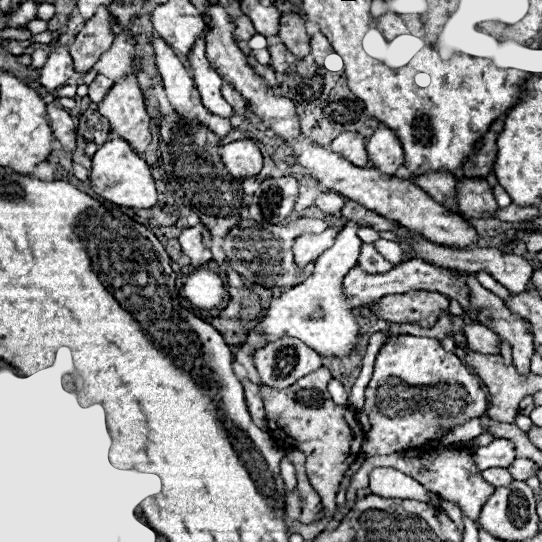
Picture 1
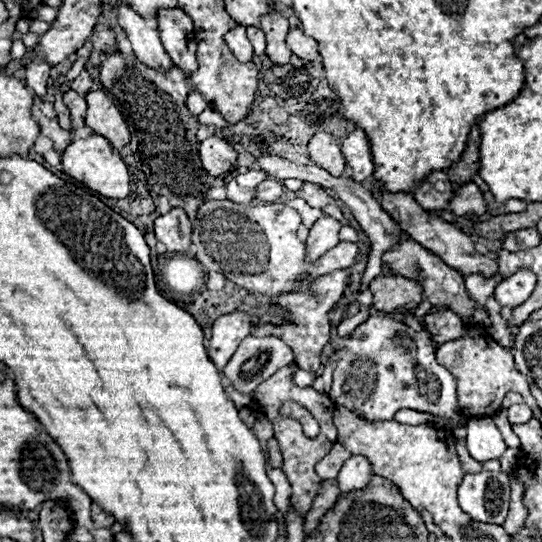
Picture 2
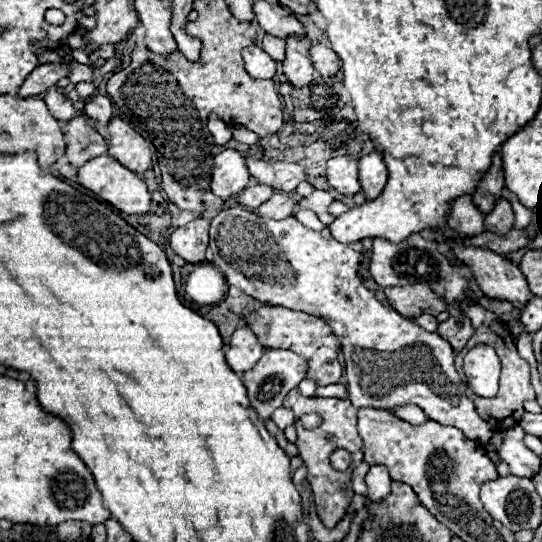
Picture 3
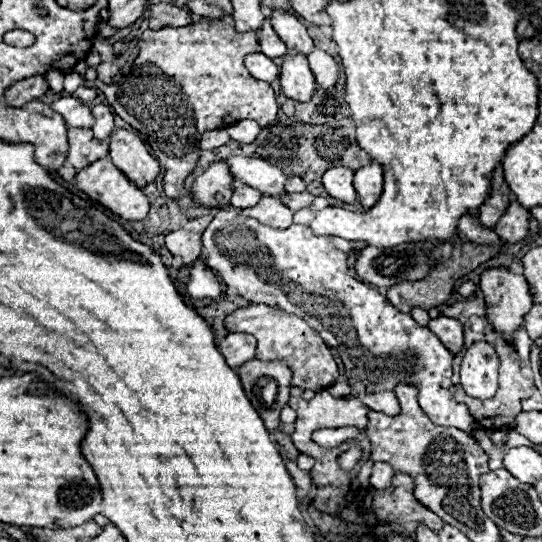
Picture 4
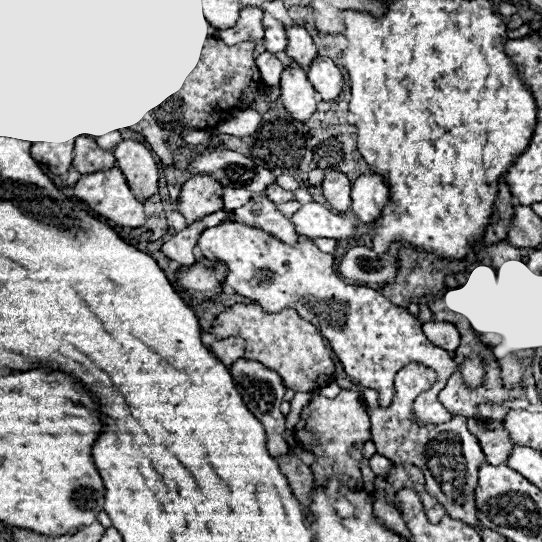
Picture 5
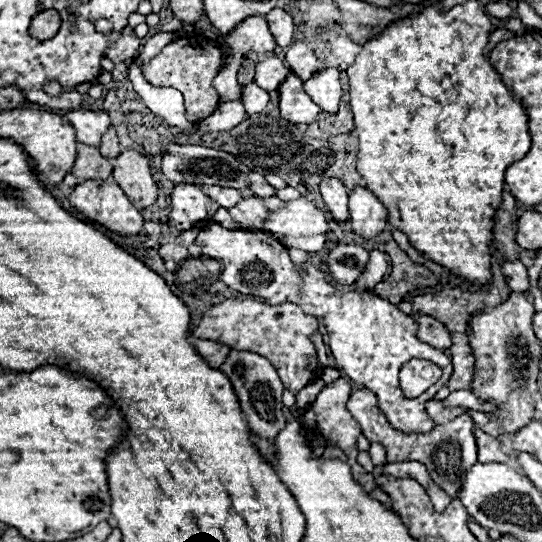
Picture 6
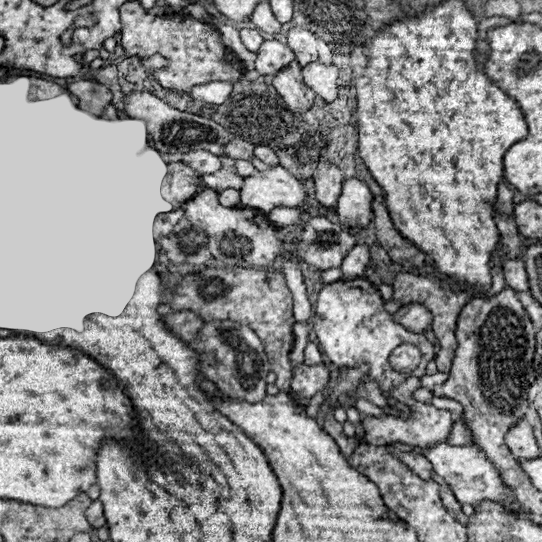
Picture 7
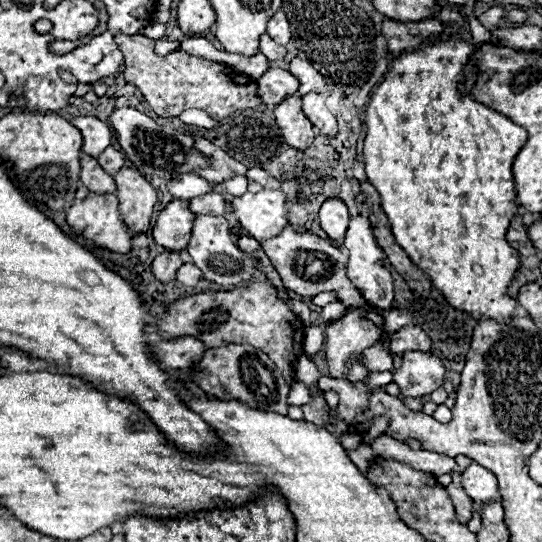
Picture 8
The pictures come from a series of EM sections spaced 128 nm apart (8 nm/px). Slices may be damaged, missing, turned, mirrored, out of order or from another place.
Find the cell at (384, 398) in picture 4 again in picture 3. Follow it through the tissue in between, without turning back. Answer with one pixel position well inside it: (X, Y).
(414, 415)

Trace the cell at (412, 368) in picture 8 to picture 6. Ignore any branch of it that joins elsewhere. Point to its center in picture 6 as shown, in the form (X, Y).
(370, 340)

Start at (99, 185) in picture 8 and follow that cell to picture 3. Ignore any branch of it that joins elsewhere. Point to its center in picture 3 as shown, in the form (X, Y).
(82, 144)

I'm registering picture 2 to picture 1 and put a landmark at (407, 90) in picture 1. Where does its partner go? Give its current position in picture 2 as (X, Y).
(387, 81)

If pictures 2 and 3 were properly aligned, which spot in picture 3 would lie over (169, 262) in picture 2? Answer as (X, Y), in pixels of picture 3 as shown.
(191, 273)

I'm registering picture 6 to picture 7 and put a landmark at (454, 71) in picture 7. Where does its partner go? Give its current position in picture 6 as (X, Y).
(455, 88)

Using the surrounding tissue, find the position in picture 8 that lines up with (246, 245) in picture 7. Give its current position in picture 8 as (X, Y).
(255, 271)

